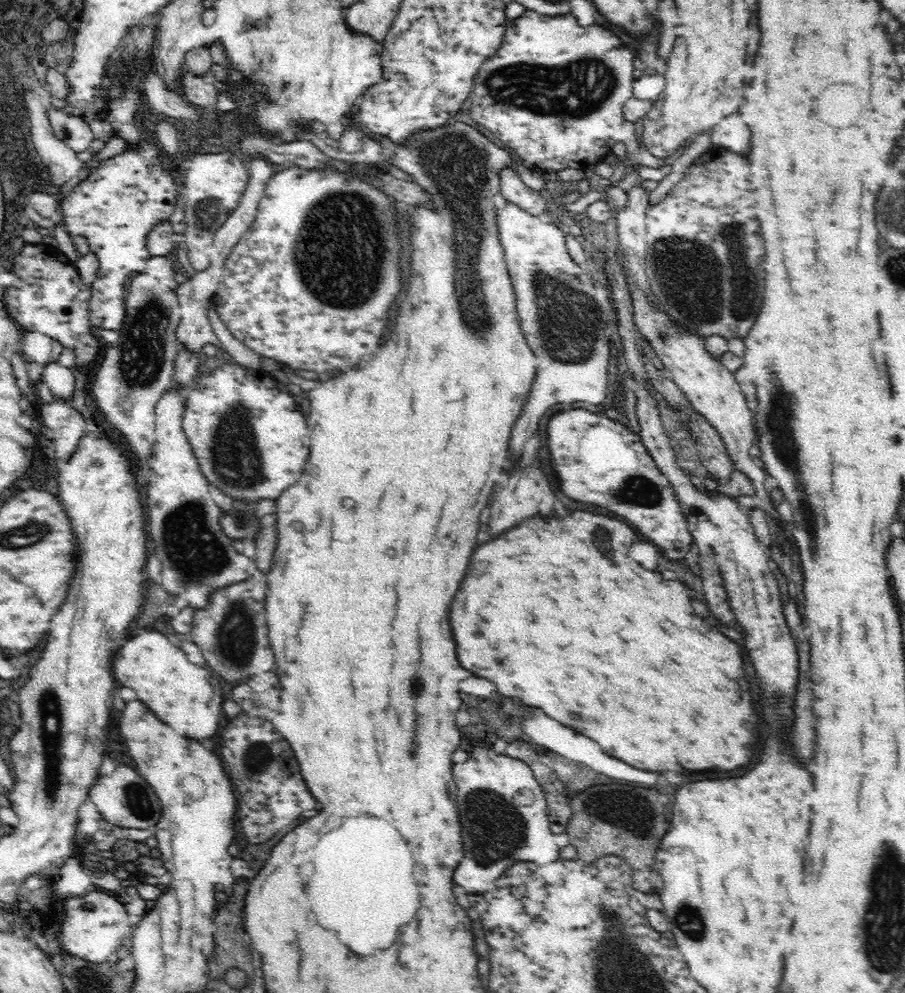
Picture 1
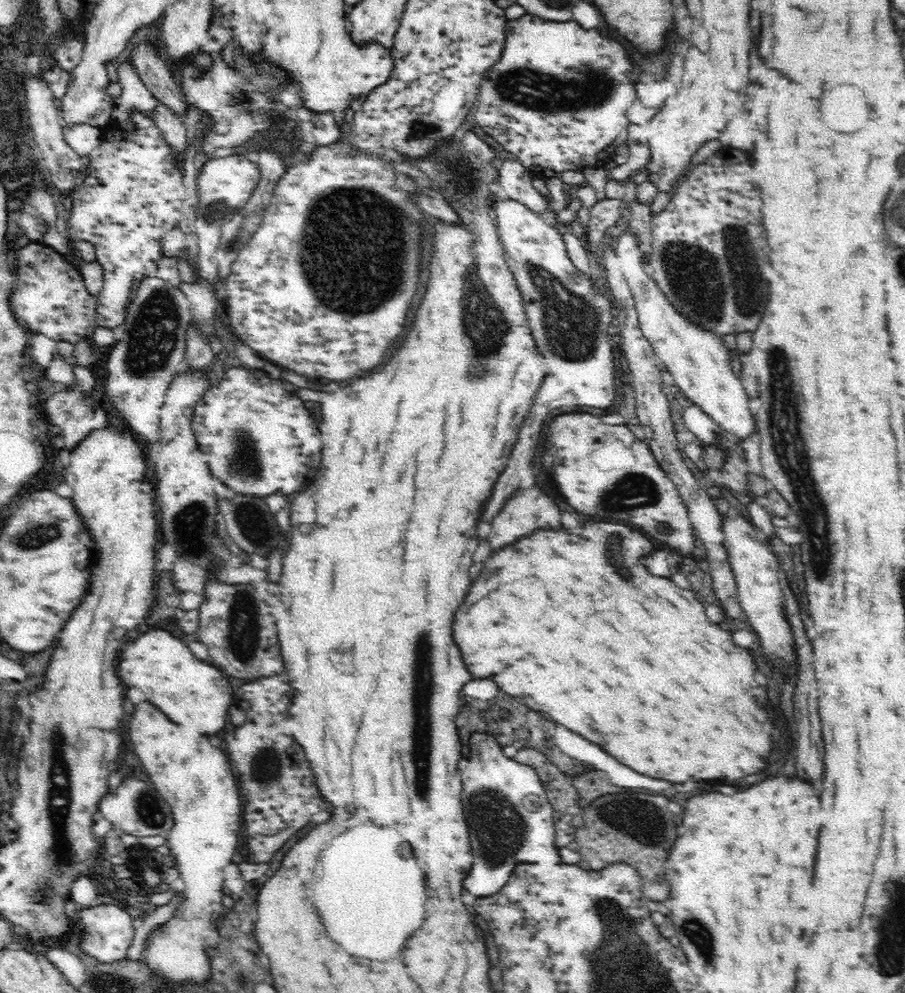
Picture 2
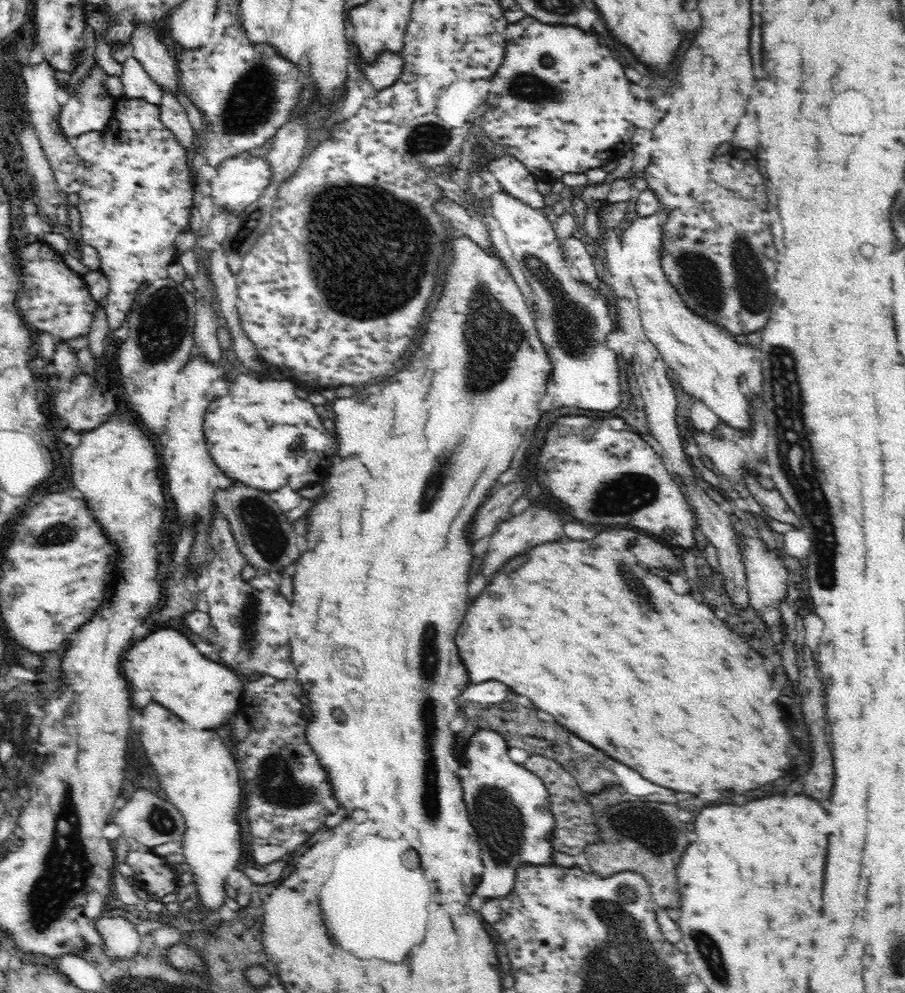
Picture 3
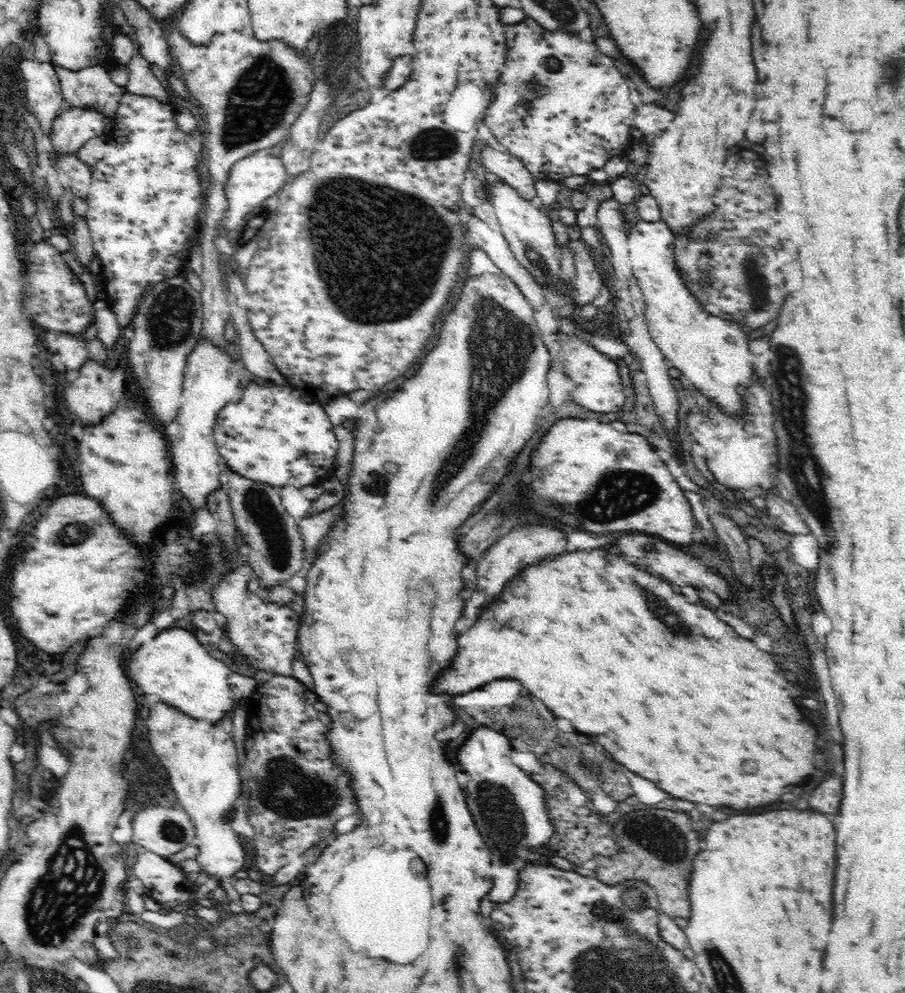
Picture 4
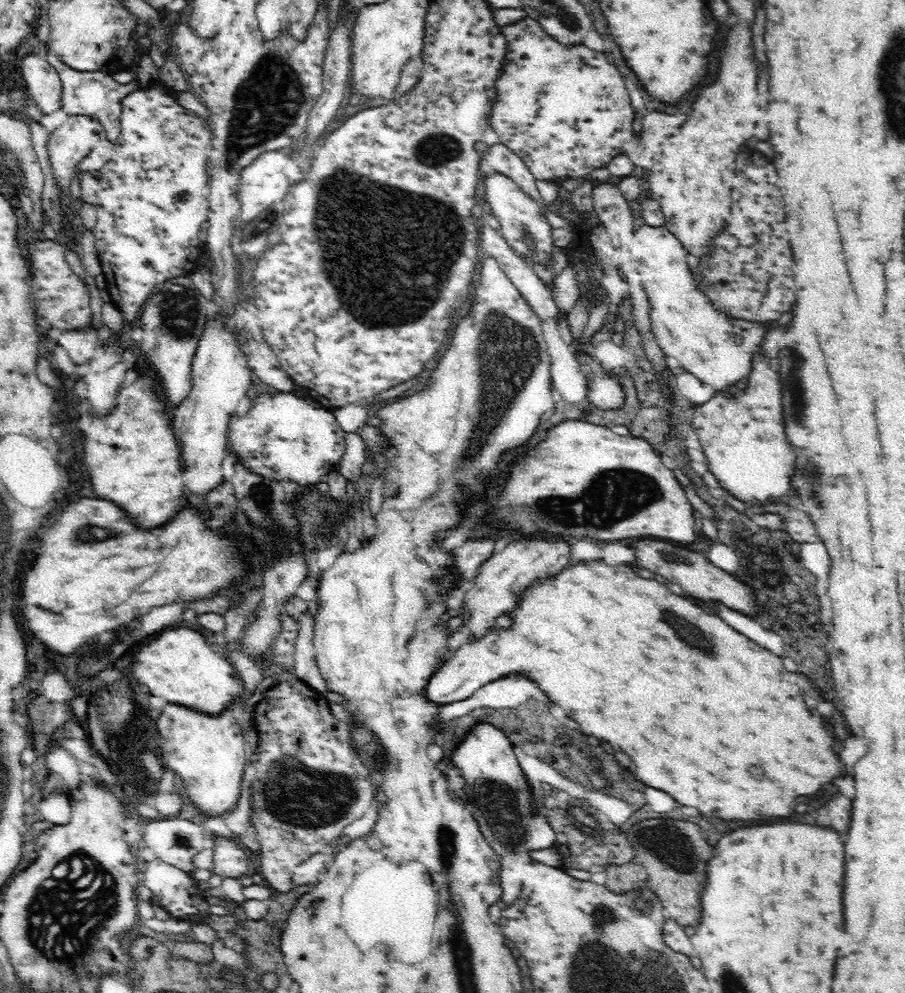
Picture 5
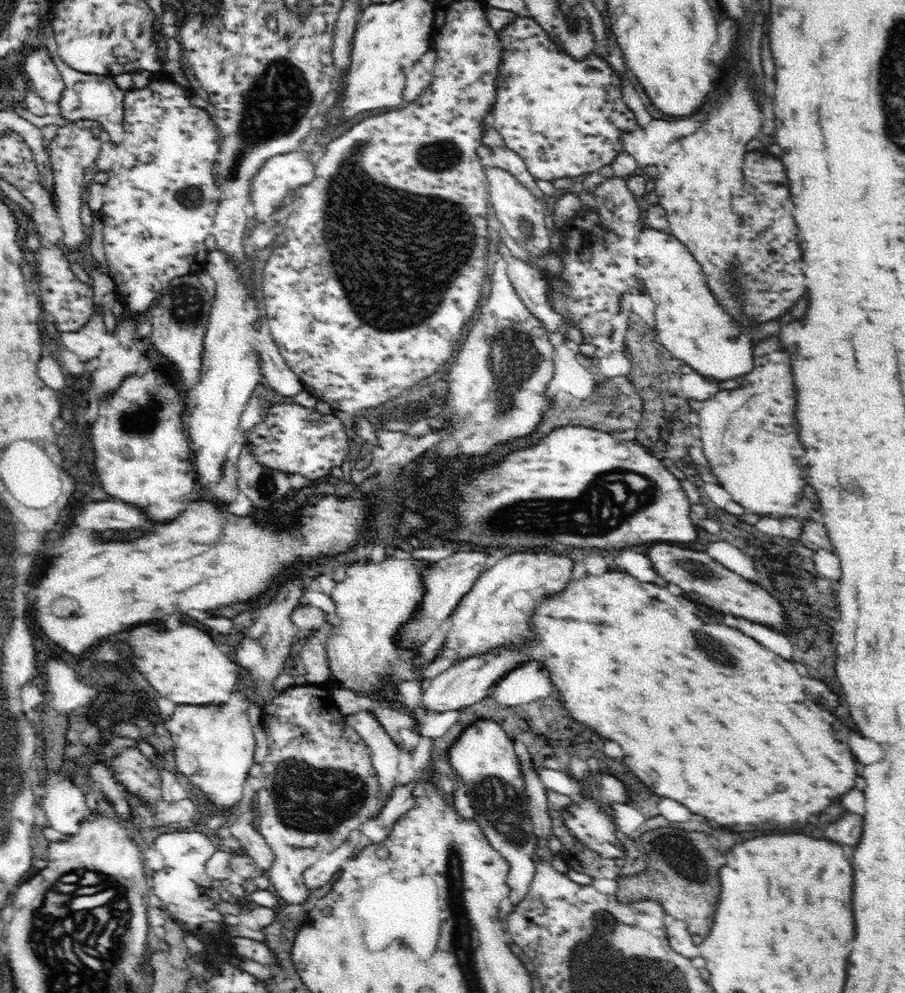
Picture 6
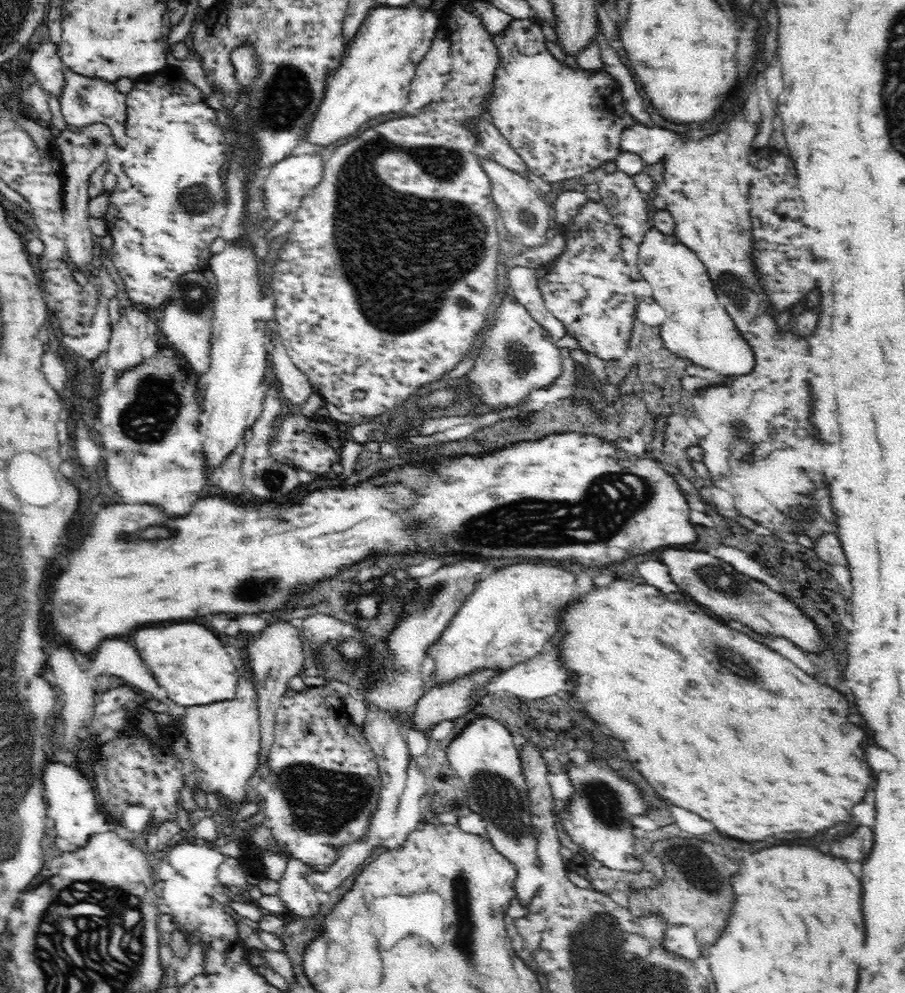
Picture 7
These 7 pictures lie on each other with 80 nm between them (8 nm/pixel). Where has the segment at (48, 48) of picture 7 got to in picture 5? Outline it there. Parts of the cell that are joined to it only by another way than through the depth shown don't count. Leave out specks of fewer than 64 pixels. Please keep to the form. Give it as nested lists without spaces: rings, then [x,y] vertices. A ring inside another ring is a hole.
[[[42,56],[24,58],[22,77],[27,84],[27,96],[36,101],[43,114],[51,114],[61,108],[61,78],[56,69]]]

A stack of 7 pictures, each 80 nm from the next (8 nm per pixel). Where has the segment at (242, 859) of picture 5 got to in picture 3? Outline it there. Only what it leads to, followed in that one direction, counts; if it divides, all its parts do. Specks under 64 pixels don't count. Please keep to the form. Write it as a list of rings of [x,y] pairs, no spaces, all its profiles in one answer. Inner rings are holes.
[[[148,704],[142,710],[140,740],[146,754],[160,756],[158,760],[150,760],[150,764],[156,768],[167,798],[184,816],[183,854],[196,878],[202,906],[215,914],[224,906],[227,897],[225,878],[229,871],[236,869],[242,858],[240,826],[236,824],[236,816],[242,808],[243,799],[238,778],[240,768],[233,750],[214,729],[180,724],[180,720],[176,720],[176,716],[168,716],[168,710],[160,704]]]

